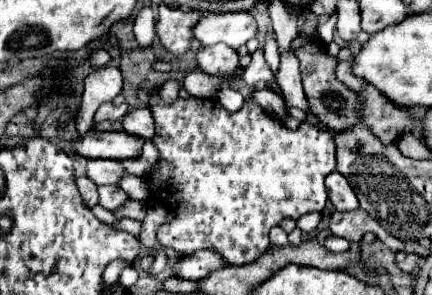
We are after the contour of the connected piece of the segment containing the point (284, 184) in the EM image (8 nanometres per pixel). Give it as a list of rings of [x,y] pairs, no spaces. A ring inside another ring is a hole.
[[[157,89],[151,93],[151,101],[149,101],[149,109],[153,113],[155,119],[155,135],[153,135],[153,145],[159,149],[159,159],[153,165],[153,169],[143,177],[151,197],[149,201],[159,201],[167,207],[167,217],[165,223],[159,225],[157,229],[157,241],[163,247],[171,247],[175,251],[179,251],[181,255],[191,255],[199,249],[209,249],[209,251],[217,251],[229,265],[245,265],[247,261],[255,261],[257,257],[261,257],[267,249],[269,249],[269,229],[279,225],[283,219],[299,219],[305,213],[313,213],[313,211],[323,211],[327,205],[327,189],[325,189],[325,177],[329,173],[335,171],[335,143],[333,143],[333,135],[329,131],[321,131],[309,123],[301,123],[301,127],[297,131],[287,129],[279,119],[267,115],[259,105],[255,105],[251,99],[245,99],[243,107],[237,113],[227,113],[225,107],[217,101],[217,99],[181,99],[177,97],[173,103],[165,103],[159,95]]]

